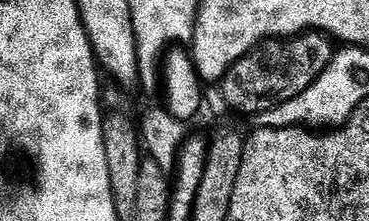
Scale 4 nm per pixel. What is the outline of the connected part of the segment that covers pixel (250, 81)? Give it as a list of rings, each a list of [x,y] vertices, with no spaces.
[[[316,30],[267,40],[253,46],[240,60],[236,60],[236,64],[225,67],[223,74],[226,75],[220,81],[220,93],[231,111],[251,116],[263,114],[292,100],[310,86],[335,53],[335,43]]]

